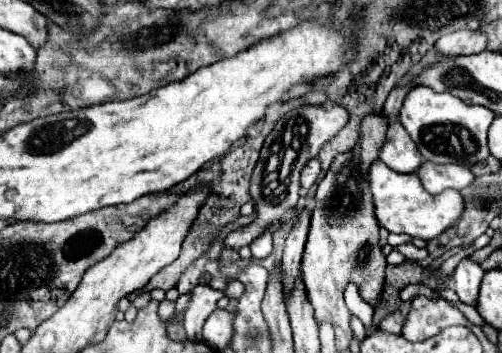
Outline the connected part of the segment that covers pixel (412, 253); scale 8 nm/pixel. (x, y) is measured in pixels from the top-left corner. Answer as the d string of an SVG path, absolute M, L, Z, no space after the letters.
M405 243L405 245L399 245L397 251L401 251L401 254L404 255L405 259L412 261L421 261L421 259L427 259L429 251L427 249L419 249L415 247L413 243Z

